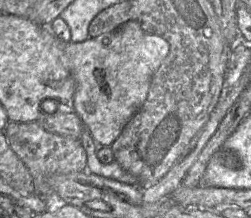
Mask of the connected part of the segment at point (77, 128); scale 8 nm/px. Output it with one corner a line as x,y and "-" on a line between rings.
50,98
41,103
41,112
36,122
47,131
75,139
80,139
85,129
84,123
73,108

